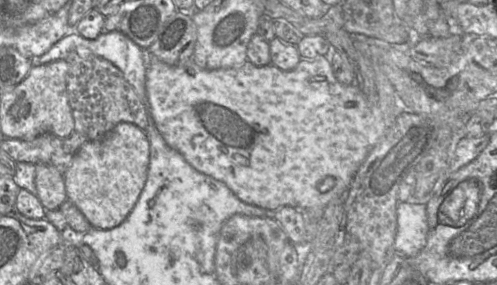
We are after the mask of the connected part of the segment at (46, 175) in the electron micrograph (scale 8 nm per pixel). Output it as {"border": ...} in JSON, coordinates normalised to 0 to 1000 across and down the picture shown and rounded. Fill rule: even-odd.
{"border":[[[105,579],[70,582],[70,653],[91,737],[113,737],[135,698],[129,611]]]}

